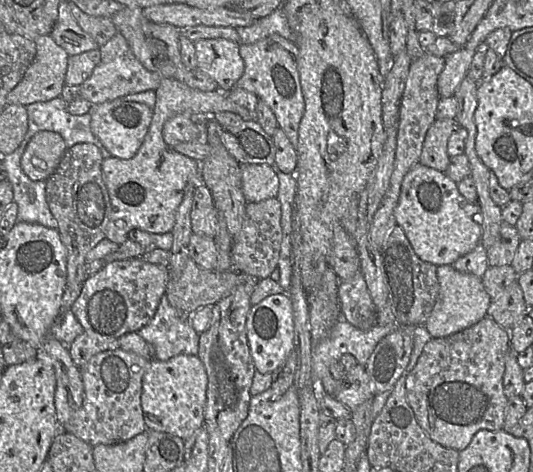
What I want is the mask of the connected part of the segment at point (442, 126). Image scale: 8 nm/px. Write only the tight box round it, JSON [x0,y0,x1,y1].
[418,120,458,173]

